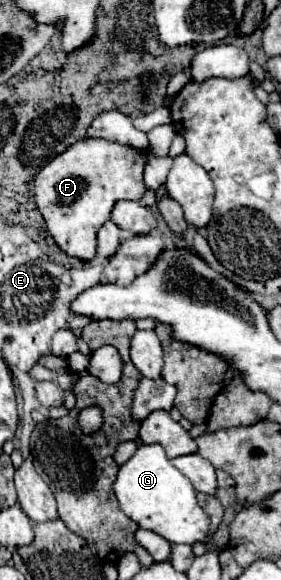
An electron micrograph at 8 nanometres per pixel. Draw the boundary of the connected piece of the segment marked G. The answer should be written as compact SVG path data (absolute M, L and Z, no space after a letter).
M141 444L135 454L119 466L113 484L121 510L139 524L139 528L153 530L167 538L171 544L195 544L209 542L209 518L197 504L195 488L191 482L171 464L159 444Z

